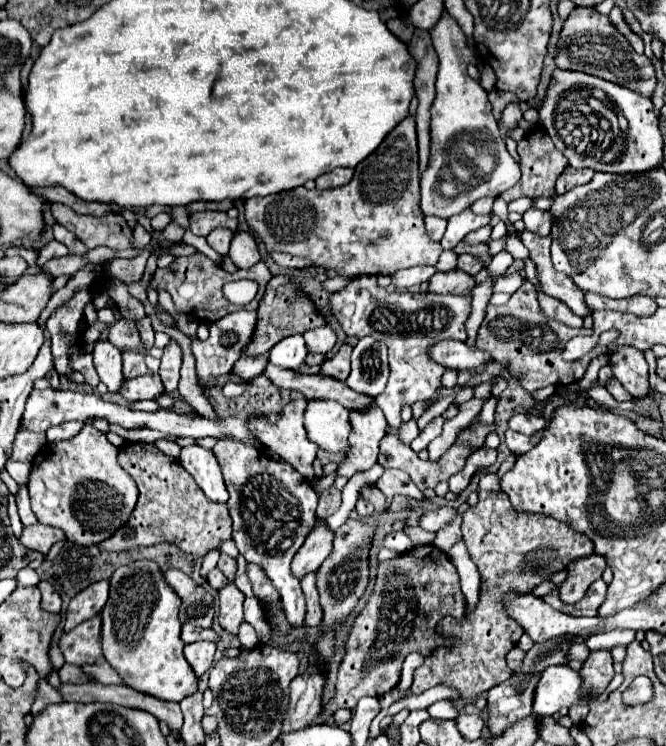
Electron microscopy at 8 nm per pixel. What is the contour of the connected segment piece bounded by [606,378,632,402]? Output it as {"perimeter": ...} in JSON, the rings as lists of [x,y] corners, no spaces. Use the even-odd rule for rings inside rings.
{"perimeter":[[[612,378],[612,380],[606,384],[606,388],[608,388],[608,392],[616,398],[616,402],[628,402],[628,400],[632,398],[632,394],[630,394],[616,378]]]}

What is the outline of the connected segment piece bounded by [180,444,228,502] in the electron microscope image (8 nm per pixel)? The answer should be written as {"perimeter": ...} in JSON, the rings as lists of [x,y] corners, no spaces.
{"perimeter":[[[190,444],[182,448],[180,464],[194,476],[202,492],[214,502],[226,502],[228,490],[222,482],[222,470],[212,450],[206,450],[198,444]]]}

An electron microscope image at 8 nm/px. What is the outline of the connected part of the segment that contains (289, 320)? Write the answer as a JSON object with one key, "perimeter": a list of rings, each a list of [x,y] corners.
{"perimeter":[[[274,276],[268,282],[264,298],[260,300],[260,306],[256,312],[258,312],[258,326],[254,328],[254,338],[250,340],[250,346],[246,346],[246,350],[242,350],[244,358],[266,354],[282,338],[292,336],[292,334],[304,334],[310,328],[320,328],[326,324],[324,318],[316,312],[314,304],[306,296],[302,296],[298,290],[294,290],[288,284],[288,278],[284,278],[284,276]]]}

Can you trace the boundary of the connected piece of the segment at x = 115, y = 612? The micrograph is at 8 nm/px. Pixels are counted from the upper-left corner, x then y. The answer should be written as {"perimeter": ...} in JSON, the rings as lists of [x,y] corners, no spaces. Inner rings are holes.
{"perimeter":[[[136,560],[114,570],[110,598],[100,612],[102,652],[110,666],[130,688],[172,702],[180,702],[198,690],[198,680],[182,652],[178,608],[178,594],[166,586],[160,566],[152,560]]]}

